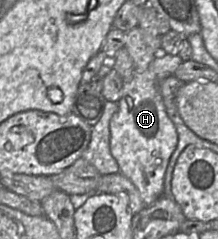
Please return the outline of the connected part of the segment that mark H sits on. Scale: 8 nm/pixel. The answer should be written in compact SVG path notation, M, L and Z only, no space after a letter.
M166 54L155 58L146 70L135 72L131 78L123 78L122 96L117 101L118 110L110 121L110 150L119 165L119 173L133 183L146 207L163 196L165 173L178 144L178 133L166 113L159 91L159 83L172 76L183 62L178 55Z

